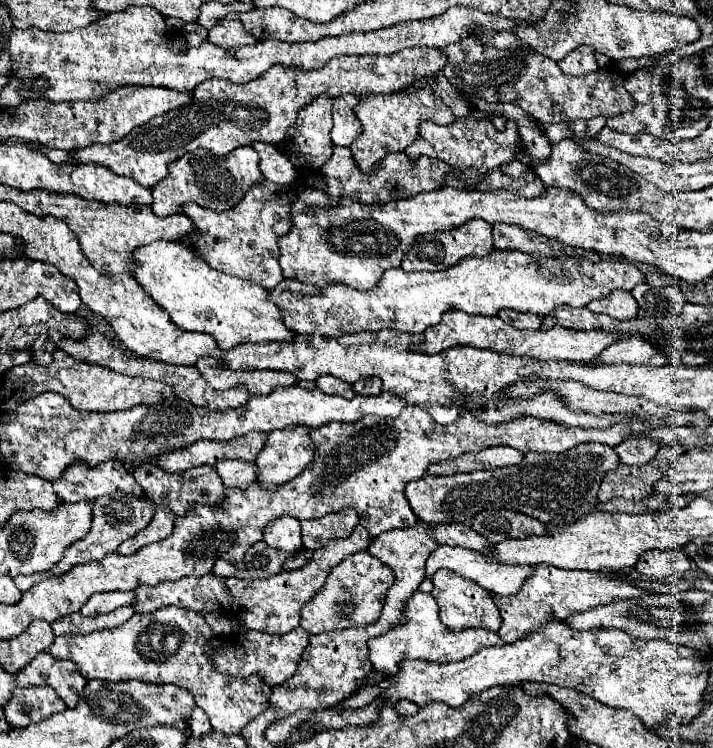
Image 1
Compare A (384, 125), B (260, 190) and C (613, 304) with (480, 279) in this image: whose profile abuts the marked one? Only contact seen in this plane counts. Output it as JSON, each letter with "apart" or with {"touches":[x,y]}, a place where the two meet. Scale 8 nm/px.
{"A":"apart","B":{"touches":[277,284]},"C":{"touches":[609,294]}}

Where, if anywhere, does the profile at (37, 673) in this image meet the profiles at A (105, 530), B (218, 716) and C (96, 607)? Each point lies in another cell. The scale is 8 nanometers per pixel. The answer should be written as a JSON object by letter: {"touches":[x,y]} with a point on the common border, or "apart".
{"A":"apart","B":{"touches":[68,660]},"C":"apart"}

